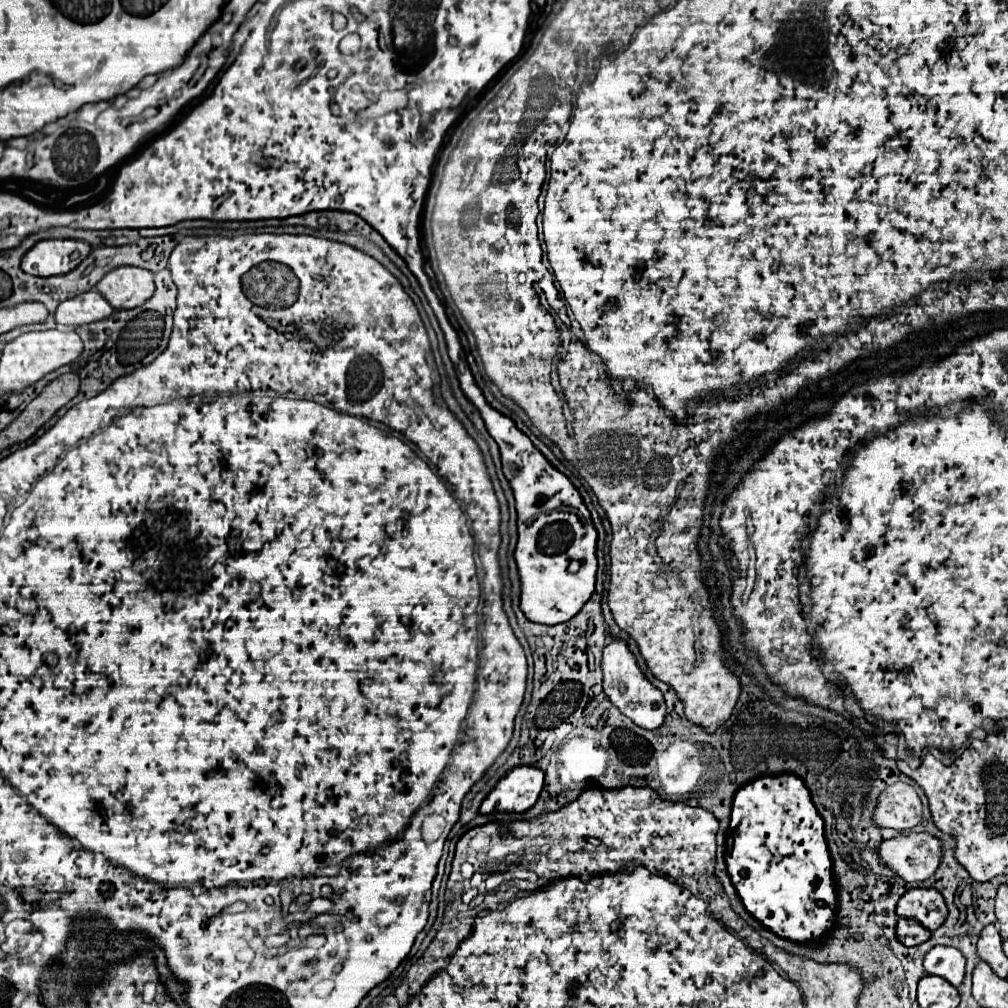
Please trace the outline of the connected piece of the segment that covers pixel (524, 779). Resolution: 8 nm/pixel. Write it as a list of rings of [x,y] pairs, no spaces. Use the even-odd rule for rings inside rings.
[[[516,767],[498,785],[480,805],[480,815],[492,813],[524,813],[528,811],[544,787],[544,773],[536,767]]]

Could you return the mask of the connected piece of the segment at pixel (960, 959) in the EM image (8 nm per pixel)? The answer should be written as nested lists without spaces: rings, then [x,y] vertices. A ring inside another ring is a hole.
[[[934,947],[924,957],[924,969],[928,975],[938,975],[952,983],[954,987],[960,987],[964,979],[964,955],[954,947]]]

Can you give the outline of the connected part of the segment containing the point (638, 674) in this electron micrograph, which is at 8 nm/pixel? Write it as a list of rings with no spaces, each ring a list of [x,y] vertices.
[[[612,639],[610,645],[604,647],[602,653],[602,671],[604,671],[604,693],[606,697],[626,715],[630,717],[636,725],[642,725],[644,729],[656,729],[664,723],[666,715],[666,705],[662,691],[654,687],[642,669],[638,667],[638,661],[634,653],[630,651],[628,643],[624,639]]]

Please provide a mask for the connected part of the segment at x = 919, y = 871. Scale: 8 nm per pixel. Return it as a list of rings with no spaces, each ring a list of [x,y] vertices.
[[[908,833],[884,841],[878,855],[904,881],[926,881],[942,861],[942,841],[930,833]]]

